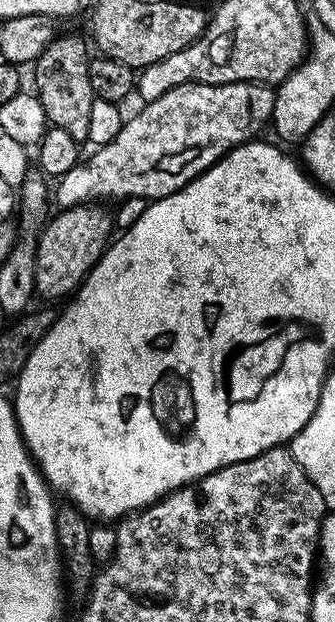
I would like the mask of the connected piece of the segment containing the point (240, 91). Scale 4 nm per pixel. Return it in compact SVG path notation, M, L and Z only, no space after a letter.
M237 81L227 85L177 85L160 99L145 102L139 113L125 118L120 127L120 135L112 143L99 145L90 158L79 160L72 171L68 171L57 182L58 190L52 197L59 201L62 209L74 205L91 203L121 202L128 197L145 197L147 202L159 201L162 197L180 191L192 179L208 171L226 153L232 152L237 145L245 145L259 136L262 128L271 124L275 90L257 81Z

